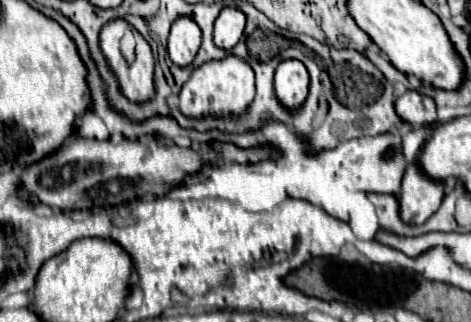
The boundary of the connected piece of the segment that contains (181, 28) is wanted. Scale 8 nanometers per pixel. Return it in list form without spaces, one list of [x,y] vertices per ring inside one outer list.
[[[178,17],[172,23],[172,29],[168,37],[168,56],[172,63],[186,67],[192,63],[198,47],[200,47],[200,27],[192,17]]]

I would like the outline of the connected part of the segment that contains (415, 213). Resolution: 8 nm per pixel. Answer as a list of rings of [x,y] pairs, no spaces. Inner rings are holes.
[[[414,159],[406,169],[398,195],[402,221],[410,225],[422,225],[426,219],[430,219],[444,199],[444,189],[446,183],[428,177],[418,159]]]

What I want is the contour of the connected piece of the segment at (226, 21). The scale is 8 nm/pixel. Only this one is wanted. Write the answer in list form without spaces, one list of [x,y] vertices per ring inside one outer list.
[[[224,7],[214,23],[214,43],[230,51],[240,41],[246,27],[246,15],[236,7]]]

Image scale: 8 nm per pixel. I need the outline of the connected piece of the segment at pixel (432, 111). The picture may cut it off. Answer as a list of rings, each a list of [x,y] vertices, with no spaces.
[[[406,91],[396,101],[396,113],[402,117],[402,121],[414,127],[430,125],[436,121],[436,103],[428,95],[422,95],[418,91]]]

